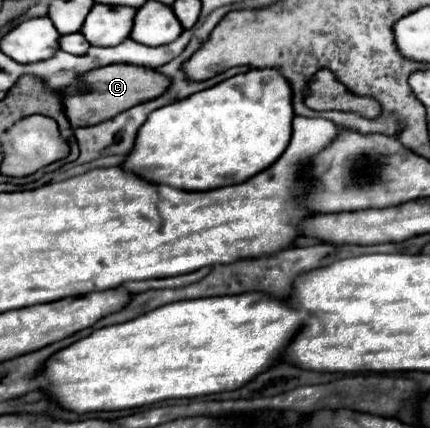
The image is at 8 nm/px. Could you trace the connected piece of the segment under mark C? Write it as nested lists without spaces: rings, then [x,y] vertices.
[[[119,63],[119,65],[107,65],[107,67],[91,71],[91,73],[85,73],[83,85],[87,87],[83,95],[81,93],[65,95],[65,113],[73,127],[97,125],[101,121],[113,119],[121,111],[127,111],[139,103],[157,99],[159,95],[163,95],[167,91],[167,87],[171,85],[171,79],[151,67]]]

